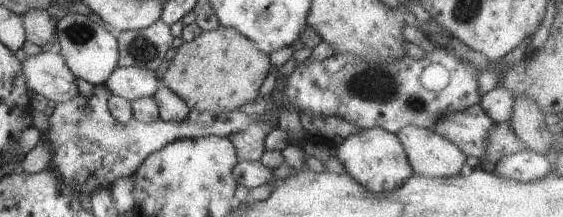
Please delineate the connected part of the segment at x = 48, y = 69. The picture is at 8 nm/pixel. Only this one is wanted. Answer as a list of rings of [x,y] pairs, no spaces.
[[[48,47],[23,60],[21,74],[25,78],[27,90],[31,90],[33,96],[41,94],[47,100],[61,103],[79,94],[75,84],[76,76],[67,68],[63,57],[49,51]]]

